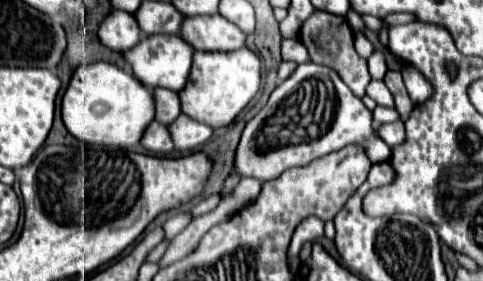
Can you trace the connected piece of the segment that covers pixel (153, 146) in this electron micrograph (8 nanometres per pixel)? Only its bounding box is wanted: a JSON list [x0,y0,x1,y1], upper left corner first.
[141,120,175,154]

